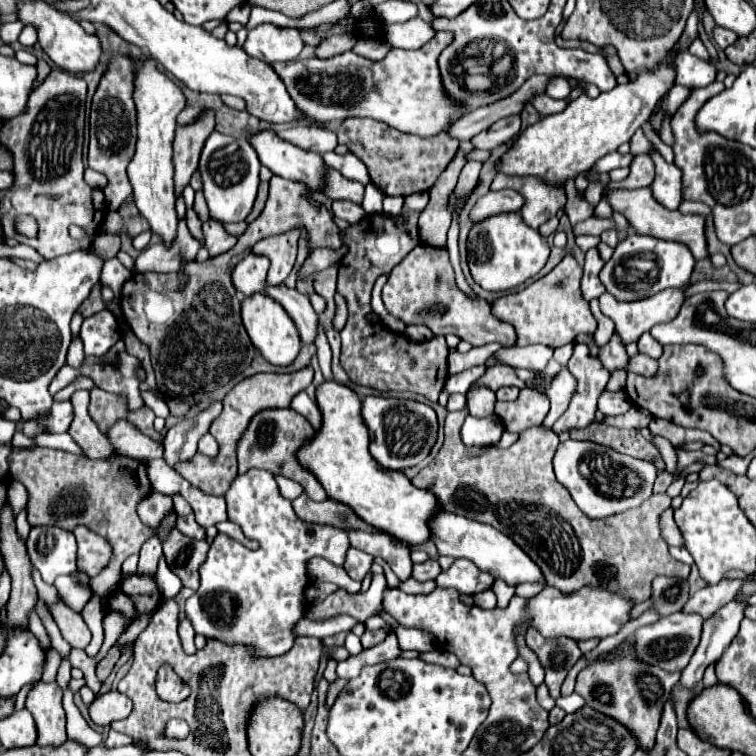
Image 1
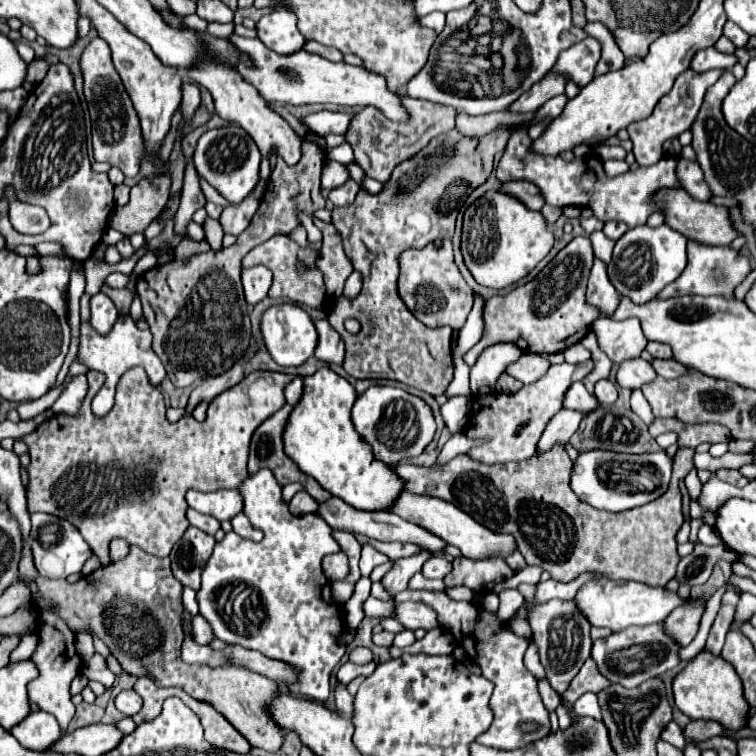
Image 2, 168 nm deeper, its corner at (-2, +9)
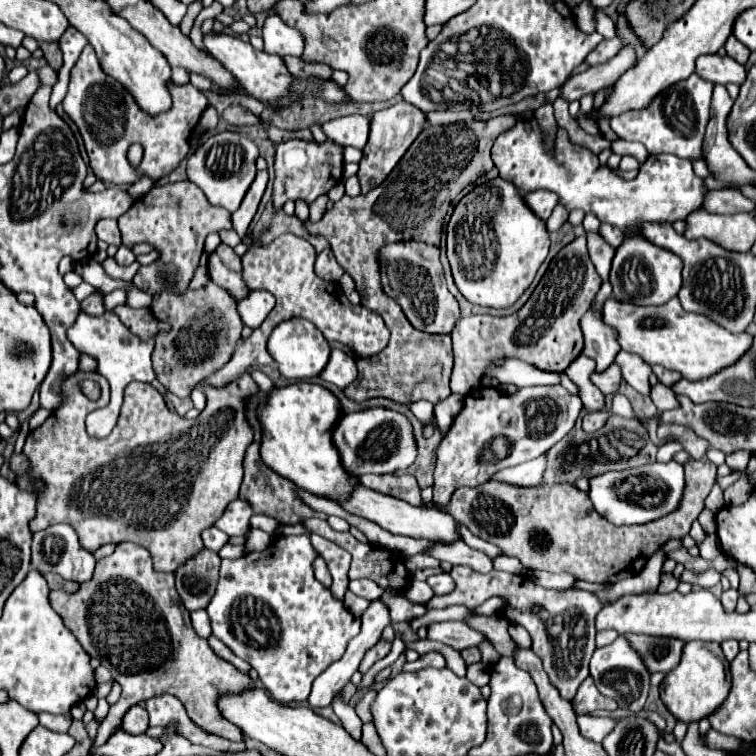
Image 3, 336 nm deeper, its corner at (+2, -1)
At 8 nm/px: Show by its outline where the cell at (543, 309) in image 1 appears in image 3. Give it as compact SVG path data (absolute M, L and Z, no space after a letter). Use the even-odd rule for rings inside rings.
M577 237L557 253L545 277L517 313L507 317L471 315L457 323L457 327L451 331L455 355L451 391L469 395L479 389L485 367L491 361L499 361L501 357L517 357L543 371L565 371L569 363L581 353L583 335L579 329L579 319L589 309L599 287L601 277L587 255L585 237Z

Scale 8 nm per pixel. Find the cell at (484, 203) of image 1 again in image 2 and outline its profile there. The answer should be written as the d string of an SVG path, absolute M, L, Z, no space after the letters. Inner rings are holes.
M509 181L501 187L501 191L509 193L509 195L515 195L519 201L523 201L533 211L541 211L541 207L545 205L545 199L541 197L541 191L531 181Z

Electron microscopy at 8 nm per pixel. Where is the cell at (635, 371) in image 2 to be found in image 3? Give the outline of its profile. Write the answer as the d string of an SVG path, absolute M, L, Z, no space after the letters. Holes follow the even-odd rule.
M663 383L651 385L649 397L651 397L651 401L655 403L655 407L657 407L659 411L667 411L667 409L673 409L673 407L677 407L675 393L673 393L669 387L665 387Z

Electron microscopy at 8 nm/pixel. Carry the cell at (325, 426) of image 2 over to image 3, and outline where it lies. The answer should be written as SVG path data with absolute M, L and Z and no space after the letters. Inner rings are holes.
M307 381L277 387L261 407L259 417L263 423L261 457L265 465L313 495L335 503L349 499L353 487L359 485L359 477L345 471L333 443L333 429L341 419L341 403L329 389Z

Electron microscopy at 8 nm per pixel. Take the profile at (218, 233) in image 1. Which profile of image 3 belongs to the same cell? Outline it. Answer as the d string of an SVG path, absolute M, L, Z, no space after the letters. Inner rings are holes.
M267 171L257 173L255 181L251 183L251 187L249 187L249 191L247 191L247 195L245 195L245 199L241 203L241 207L231 215L233 229L235 229L235 233L239 237L245 237L247 231L249 231L249 223L251 223L251 219L253 219L253 215L257 211L257 205L259 205L261 197L263 197L263 191L267 187L267 179L269 179Z

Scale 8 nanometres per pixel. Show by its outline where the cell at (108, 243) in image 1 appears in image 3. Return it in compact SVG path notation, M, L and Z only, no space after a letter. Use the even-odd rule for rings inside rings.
M119 305L113 309L113 313L131 329L133 335L141 339L155 337L155 333L163 327L163 323L157 323L153 319L153 313L149 309L131 309L127 305Z

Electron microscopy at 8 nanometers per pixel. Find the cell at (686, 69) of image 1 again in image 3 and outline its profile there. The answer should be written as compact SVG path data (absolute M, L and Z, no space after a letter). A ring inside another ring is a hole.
M701 55L697 59L697 69L695 73L711 83L737 83L741 85L745 81L745 67L741 63L737 63L735 59L731 59L729 55L719 57L719 55Z

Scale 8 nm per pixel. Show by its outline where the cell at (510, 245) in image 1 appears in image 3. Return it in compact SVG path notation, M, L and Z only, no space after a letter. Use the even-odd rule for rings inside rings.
M499 177L465 195L447 225L447 257L455 285L475 305L511 307L531 285L547 251L549 233L545 223L533 217L519 191Z

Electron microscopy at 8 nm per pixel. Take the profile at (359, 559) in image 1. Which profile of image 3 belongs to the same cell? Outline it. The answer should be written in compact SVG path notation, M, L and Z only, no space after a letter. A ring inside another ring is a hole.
M311 535L311 543L315 547L315 551L327 561L329 573L333 577L333 585L331 585L331 593L335 599L343 601L345 591L349 587L349 565L351 565L351 555L341 549L339 545L335 545L333 541L323 539L321 535Z

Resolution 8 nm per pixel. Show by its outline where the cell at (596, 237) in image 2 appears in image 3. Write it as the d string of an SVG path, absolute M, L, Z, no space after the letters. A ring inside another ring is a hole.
M587 233L587 249L589 249L589 257L591 257L591 261L593 261L599 277L603 281L607 281L609 269L611 269L611 259L615 255L615 249L609 247L601 239L601 235L597 235L597 233Z

